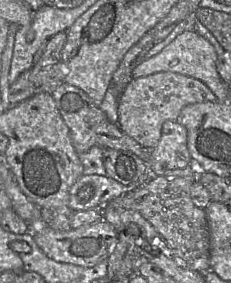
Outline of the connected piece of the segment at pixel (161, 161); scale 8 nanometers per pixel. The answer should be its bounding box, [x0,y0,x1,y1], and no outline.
[147,121,195,176]

